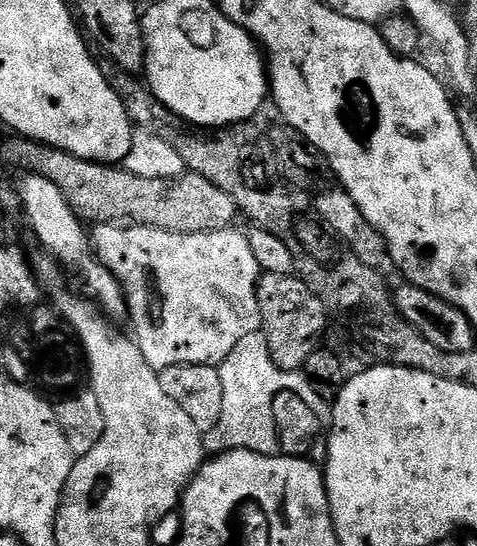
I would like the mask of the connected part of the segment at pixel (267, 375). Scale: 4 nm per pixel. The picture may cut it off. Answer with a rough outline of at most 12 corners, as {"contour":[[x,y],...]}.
{"contour":[[263,331],[218,367],[222,406],[205,451],[279,455],[273,400],[313,405],[303,371],[277,367]]}

